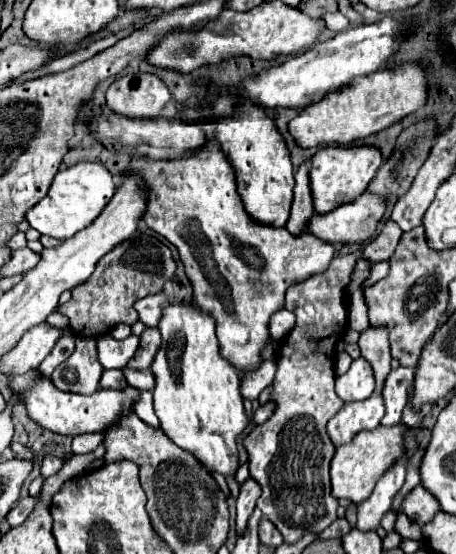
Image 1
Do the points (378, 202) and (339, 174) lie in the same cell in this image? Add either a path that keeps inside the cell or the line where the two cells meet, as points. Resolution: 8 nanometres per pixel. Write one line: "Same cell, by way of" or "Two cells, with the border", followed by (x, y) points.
Two cells, with the border (315, 212), (318, 215), (328, 214), (330, 211), (340, 207), (340, 205), (354, 201), (354, 199), (357, 199), (367, 190)

